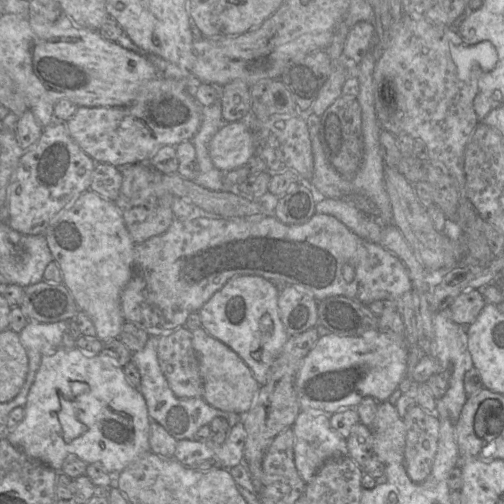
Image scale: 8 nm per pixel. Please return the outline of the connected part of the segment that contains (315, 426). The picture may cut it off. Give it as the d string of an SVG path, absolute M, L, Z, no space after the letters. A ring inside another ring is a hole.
M301 410L292 426L295 437L294 462L306 483L327 460L349 455L347 439L332 428L330 415Z

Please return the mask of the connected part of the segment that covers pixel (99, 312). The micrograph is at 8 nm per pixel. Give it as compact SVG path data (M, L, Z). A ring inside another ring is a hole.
M87 190L79 195L74 204L62 211L44 235L61 271L62 283L72 294L79 310L92 320L97 339L102 342L119 339L126 322L121 296L131 277L136 245L120 209L113 201Z

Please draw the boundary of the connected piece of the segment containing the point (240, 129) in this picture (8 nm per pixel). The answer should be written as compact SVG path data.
M245 120L225 123L209 143L210 158L223 173L244 166L254 154L254 139Z

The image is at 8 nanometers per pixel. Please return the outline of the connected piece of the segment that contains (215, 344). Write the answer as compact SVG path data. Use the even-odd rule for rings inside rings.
M202 327L192 331L192 344L203 379L202 398L216 409L244 416L253 406L261 387L250 368L232 349Z

